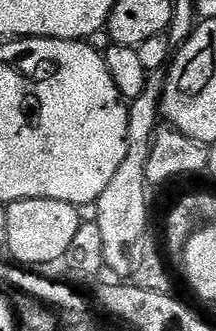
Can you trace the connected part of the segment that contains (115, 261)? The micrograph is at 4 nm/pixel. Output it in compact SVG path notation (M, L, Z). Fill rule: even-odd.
M149 77L142 96L131 99L128 106L128 151L114 172L114 180L106 184L102 196L94 203L94 221L102 231L102 248L106 252L105 267L116 274L131 275L136 257L142 253L142 240L149 237L148 230L148 189L150 183L146 176L146 164L150 160L152 135L162 122L160 101L164 95L164 78Z

